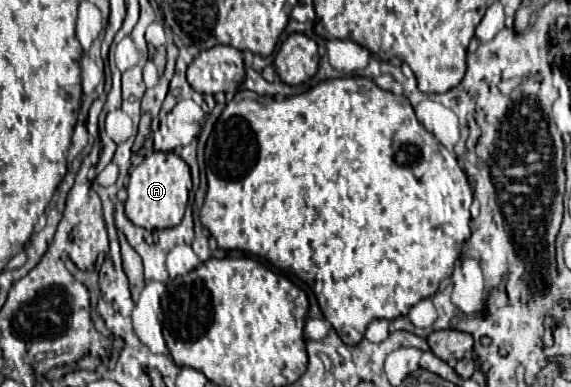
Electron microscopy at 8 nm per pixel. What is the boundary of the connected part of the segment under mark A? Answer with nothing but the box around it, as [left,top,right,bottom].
[126,151,192,229]

